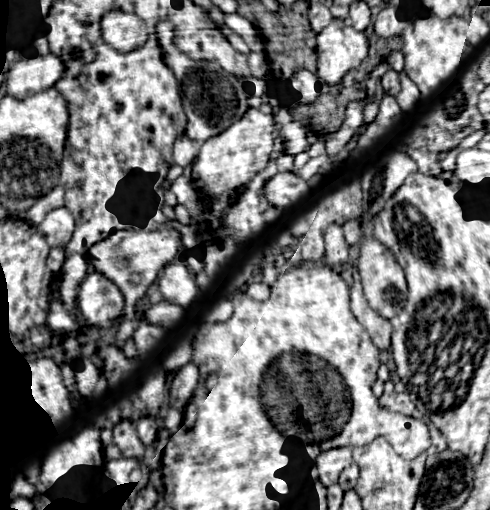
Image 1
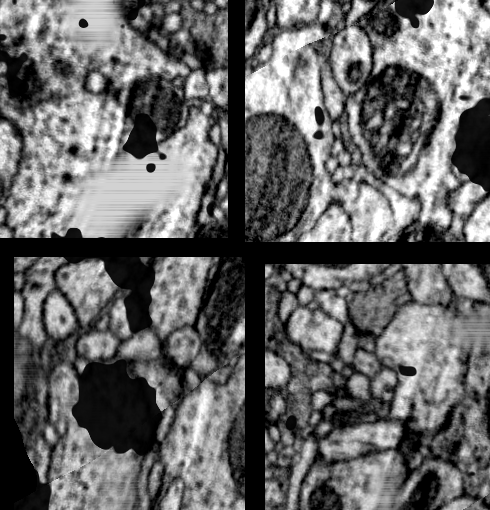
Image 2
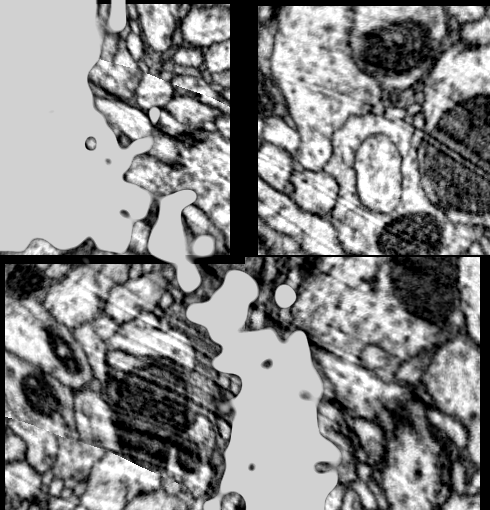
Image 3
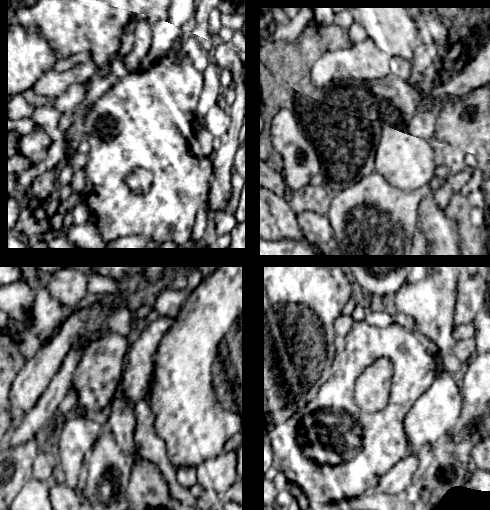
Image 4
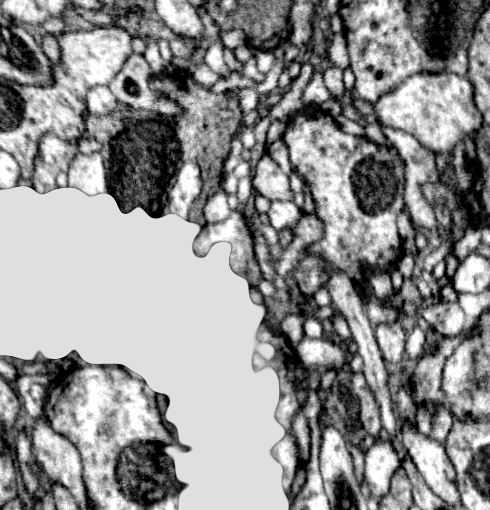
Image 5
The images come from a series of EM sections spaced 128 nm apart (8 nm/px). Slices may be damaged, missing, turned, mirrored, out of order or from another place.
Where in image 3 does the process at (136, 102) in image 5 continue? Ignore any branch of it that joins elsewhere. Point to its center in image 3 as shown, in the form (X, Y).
(170, 344)

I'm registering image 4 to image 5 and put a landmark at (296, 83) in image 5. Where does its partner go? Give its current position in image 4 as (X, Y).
(218, 36)

